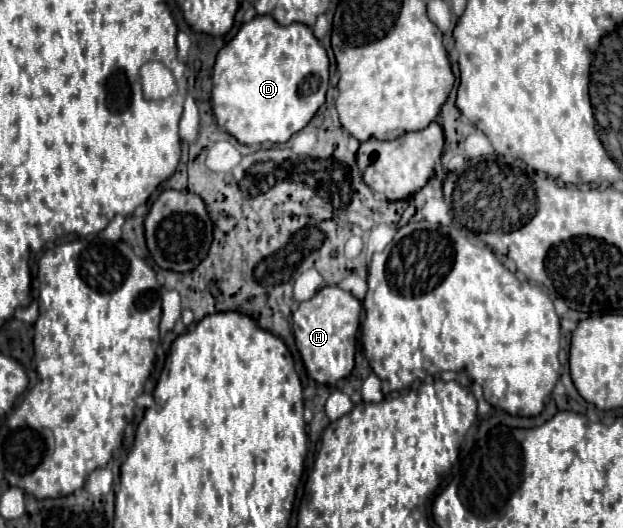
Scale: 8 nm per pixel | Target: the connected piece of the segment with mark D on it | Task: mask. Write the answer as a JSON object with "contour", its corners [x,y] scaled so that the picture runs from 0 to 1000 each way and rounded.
{"contour":[[[408,30],[347,106],[337,182],[343,223],[385,273],[462,269],[520,197],[526,125],[526,102],[494,49],[449,49],[437,30]]]}

